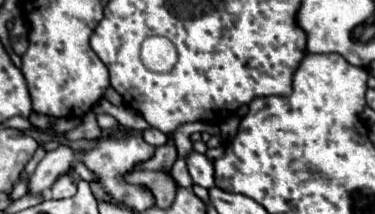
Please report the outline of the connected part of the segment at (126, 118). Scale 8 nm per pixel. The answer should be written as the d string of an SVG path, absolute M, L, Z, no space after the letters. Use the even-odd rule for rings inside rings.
M102 98L96 106L94 106L94 112L100 114L100 112L106 112L110 116L114 116L124 128L128 130L136 130L136 132L142 132L144 128L148 128L146 120L138 114L138 112L132 112L130 108L124 108L124 106L114 106L110 104L106 98ZM142 128L142 130L140 130Z

